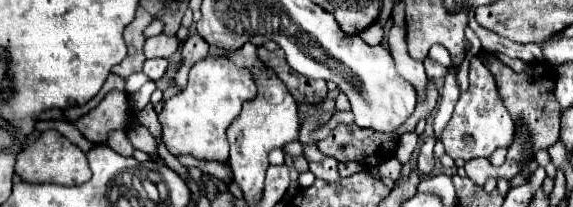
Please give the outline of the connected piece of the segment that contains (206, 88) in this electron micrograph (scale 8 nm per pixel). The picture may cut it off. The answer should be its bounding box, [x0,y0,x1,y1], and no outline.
[160,56,256,160]

